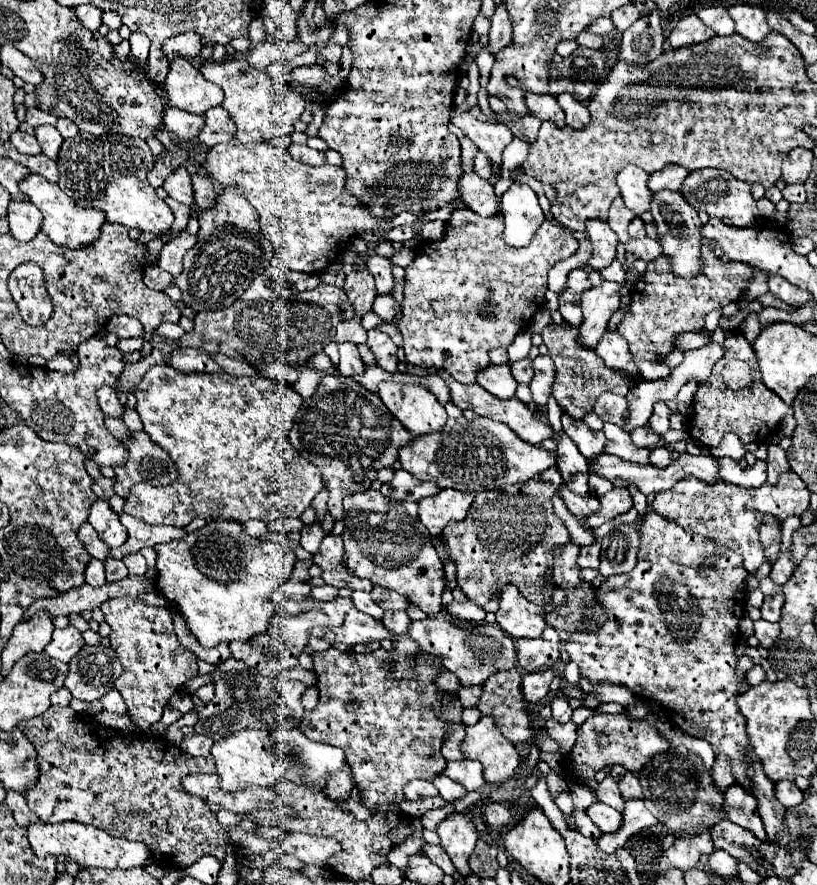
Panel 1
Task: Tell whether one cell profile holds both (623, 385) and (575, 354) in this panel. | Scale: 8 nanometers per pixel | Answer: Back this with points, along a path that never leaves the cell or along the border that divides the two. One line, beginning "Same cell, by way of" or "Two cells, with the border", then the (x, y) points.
Same cell, by way of (600, 370)

